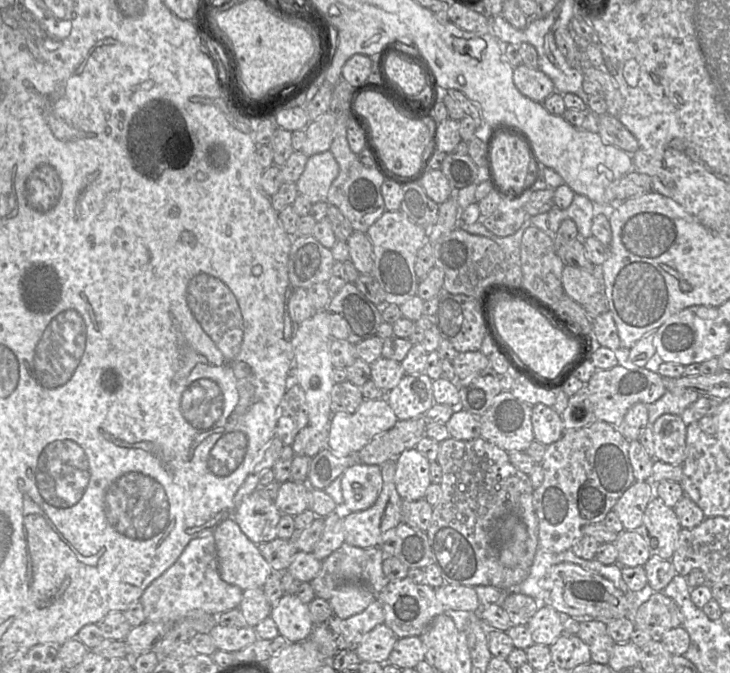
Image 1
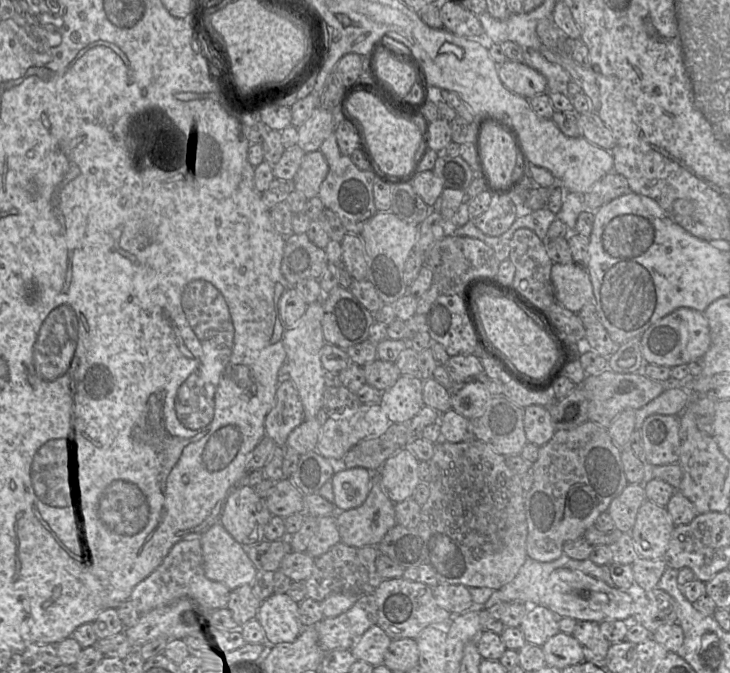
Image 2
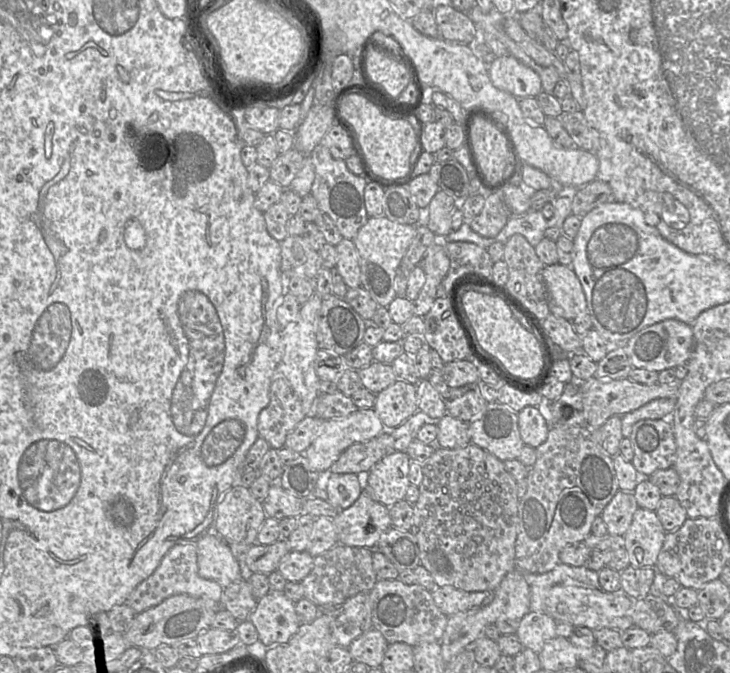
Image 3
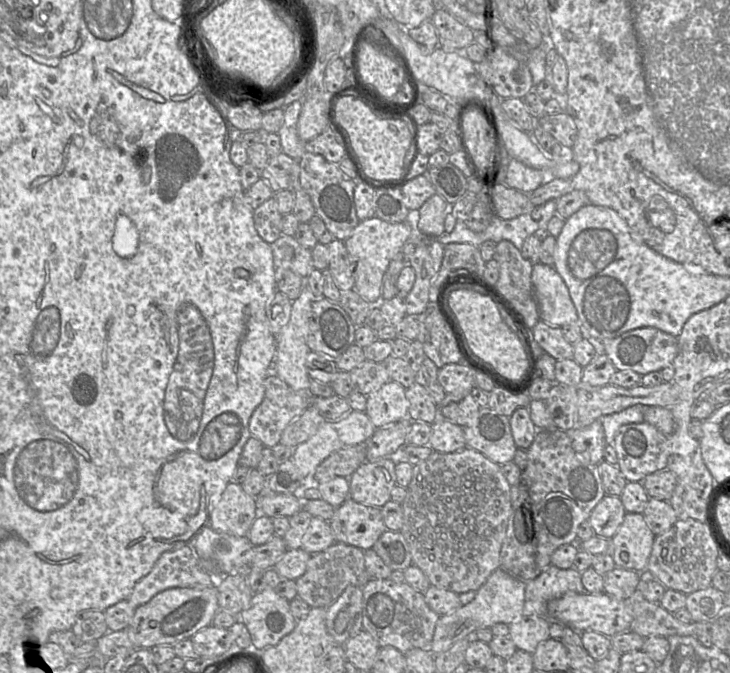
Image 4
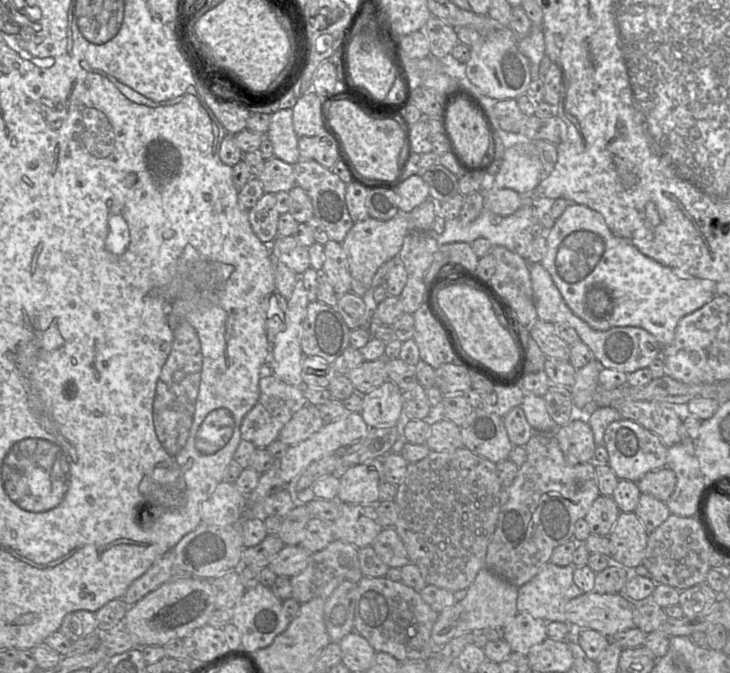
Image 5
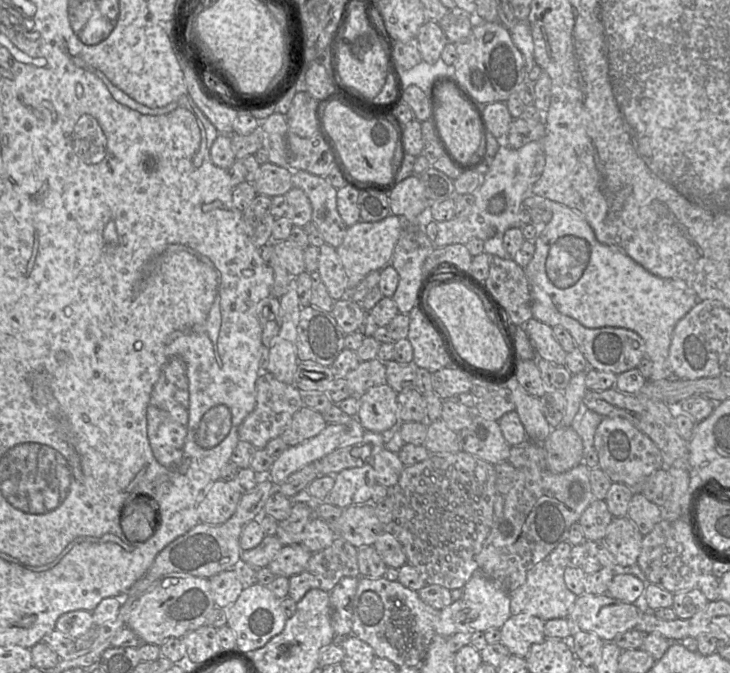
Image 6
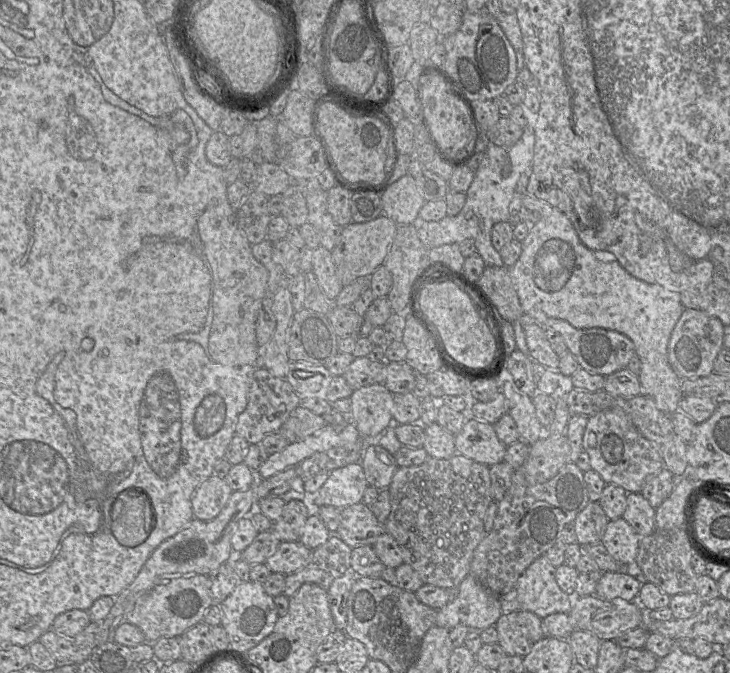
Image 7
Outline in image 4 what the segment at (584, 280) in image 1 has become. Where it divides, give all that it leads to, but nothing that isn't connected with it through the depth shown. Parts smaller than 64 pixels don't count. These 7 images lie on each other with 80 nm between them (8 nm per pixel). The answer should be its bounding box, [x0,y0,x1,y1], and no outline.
[531,264,579,328]

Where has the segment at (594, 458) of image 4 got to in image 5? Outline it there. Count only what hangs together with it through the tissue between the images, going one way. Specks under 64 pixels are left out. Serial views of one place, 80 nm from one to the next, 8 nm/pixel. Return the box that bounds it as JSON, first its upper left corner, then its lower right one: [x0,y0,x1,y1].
[554,420,597,465]

